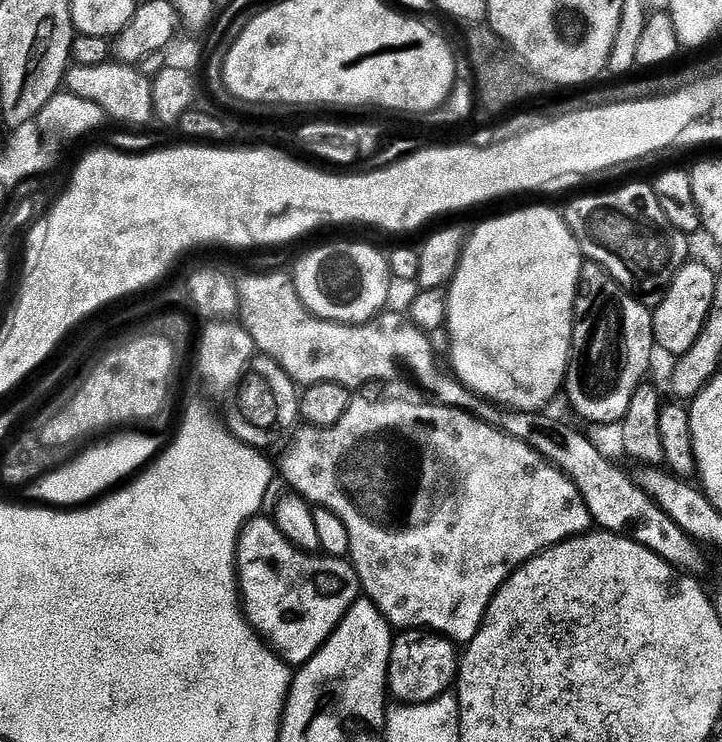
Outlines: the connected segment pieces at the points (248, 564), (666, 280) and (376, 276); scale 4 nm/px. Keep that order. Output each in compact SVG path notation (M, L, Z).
M249 519L243 530L240 531L240 543L236 545L236 571L238 573L238 583L242 597L242 607L245 616L248 617L249 624L260 633L261 637L266 638L267 643L282 657L285 664L289 666L303 666L316 655L317 650L332 637L332 631L342 622L342 618L350 610L350 606L356 600L361 599L362 589L360 579L356 569L352 567L347 559L338 556L326 556L323 554L313 554L303 552L300 548L295 548L290 541L278 530L275 519L256 520Z
M651 183L628 184L617 192L604 192L601 196L580 196L568 209L563 209L562 215L580 244L581 253L591 263L611 274L620 287L628 289L633 294L656 291L659 293L667 289L680 267L689 263L689 237L682 230L675 228L670 218L666 218L662 206L658 206L656 189Z
M324 244L306 253L296 264L294 283L301 302L312 311L312 315L321 320L333 320L335 324L366 324L376 319L385 311L384 299L394 287L387 255L368 244Z

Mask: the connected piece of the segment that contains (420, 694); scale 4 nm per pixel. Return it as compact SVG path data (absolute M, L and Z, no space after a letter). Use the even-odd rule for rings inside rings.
M404 630L399 633L393 639L392 649L390 650L390 662L388 663L388 690L389 693L394 697L397 696L397 701L400 704L425 704L431 700L437 700L440 696L445 695L455 685L458 679L458 673L460 670L460 658L461 653L458 651L457 645L453 641L449 640L446 636L441 636L431 630Z

